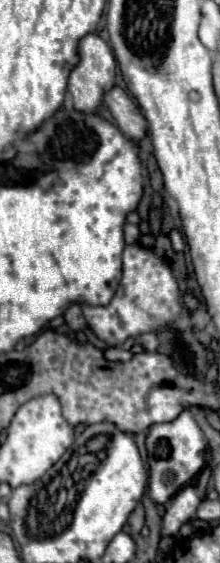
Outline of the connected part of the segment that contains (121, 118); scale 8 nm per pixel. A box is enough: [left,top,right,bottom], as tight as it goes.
[104,86,148,140]

